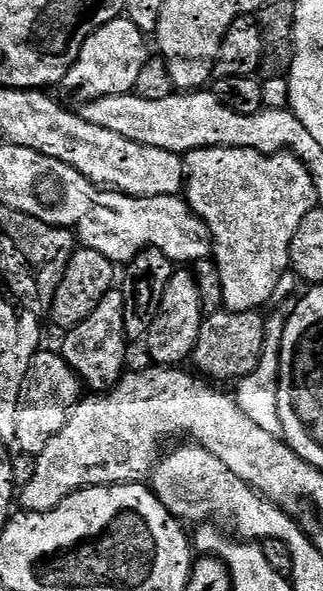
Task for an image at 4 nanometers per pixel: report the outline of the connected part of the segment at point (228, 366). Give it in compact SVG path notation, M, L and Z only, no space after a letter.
M225 309L217 311L214 315L205 316L200 325L200 337L196 341L192 356L192 363L199 367L197 370L203 376L211 375L211 377L206 376L211 380L231 379L231 381L237 381L243 379L248 373L252 373L256 369L256 365L263 362L262 350L266 340L266 319L260 316L258 311L228 311Z

